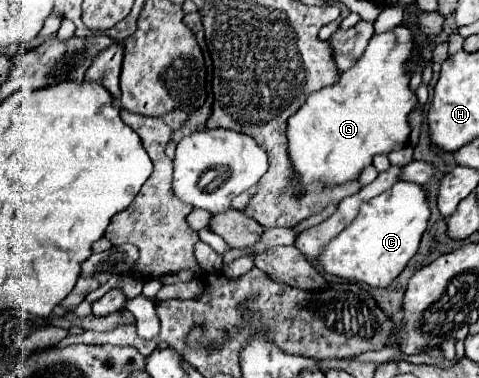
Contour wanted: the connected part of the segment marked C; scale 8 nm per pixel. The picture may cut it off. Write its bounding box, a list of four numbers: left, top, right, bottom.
[316,181,428,287]

